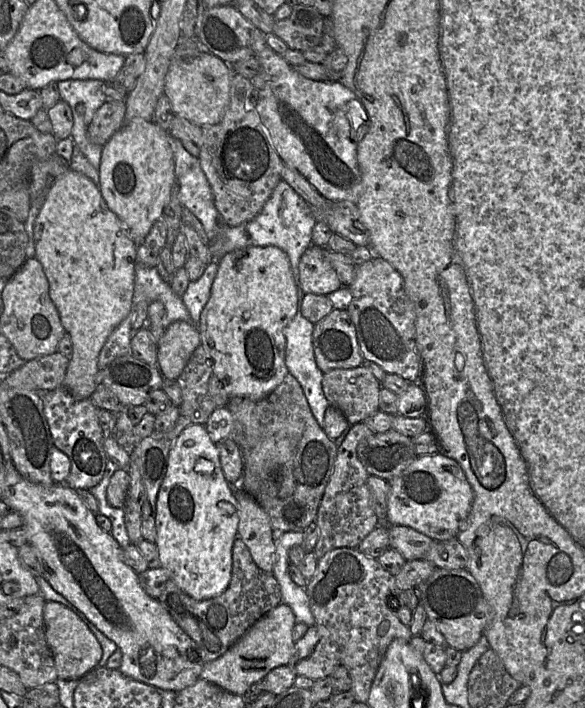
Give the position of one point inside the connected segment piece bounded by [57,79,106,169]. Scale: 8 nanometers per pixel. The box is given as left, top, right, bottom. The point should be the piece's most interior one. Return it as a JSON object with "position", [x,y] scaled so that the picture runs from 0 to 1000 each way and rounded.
{"position":[145,137]}

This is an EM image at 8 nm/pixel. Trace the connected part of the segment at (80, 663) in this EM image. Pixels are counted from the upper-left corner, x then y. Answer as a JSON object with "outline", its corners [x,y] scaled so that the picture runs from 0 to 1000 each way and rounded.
{"outline":[[[80,849],[74,857],[74,876],[79,905],[89,921],[101,959],[137,959],[166,942],[174,928],[174,914],[132,867],[101,850]]]}

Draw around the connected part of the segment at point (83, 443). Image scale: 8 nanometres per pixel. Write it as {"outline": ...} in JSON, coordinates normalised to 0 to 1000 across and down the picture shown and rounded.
{"outline":[[[106,545],[67,556],[91,627],[115,643],[121,654],[121,664],[109,684],[128,694],[162,688],[174,678],[183,654],[176,631],[181,613],[168,593],[171,576],[154,562],[128,564]]]}

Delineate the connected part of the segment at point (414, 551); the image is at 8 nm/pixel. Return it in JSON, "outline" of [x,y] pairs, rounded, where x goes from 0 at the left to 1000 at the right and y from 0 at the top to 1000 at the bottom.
{"outline":[[[663,743],[667,774],[685,781],[694,792],[723,790],[742,764],[697,743]]]}

